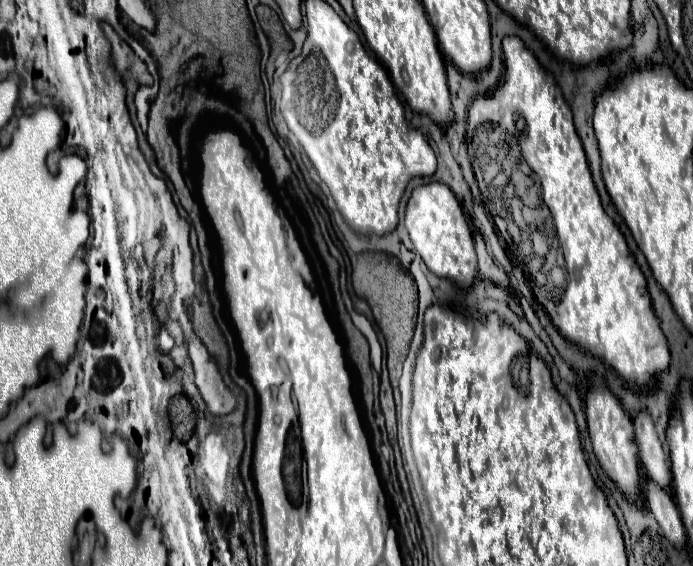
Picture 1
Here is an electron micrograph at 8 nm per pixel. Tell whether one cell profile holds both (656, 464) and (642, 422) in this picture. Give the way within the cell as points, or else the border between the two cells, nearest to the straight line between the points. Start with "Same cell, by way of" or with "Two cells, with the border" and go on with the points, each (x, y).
Same cell, by way of (647, 432)

